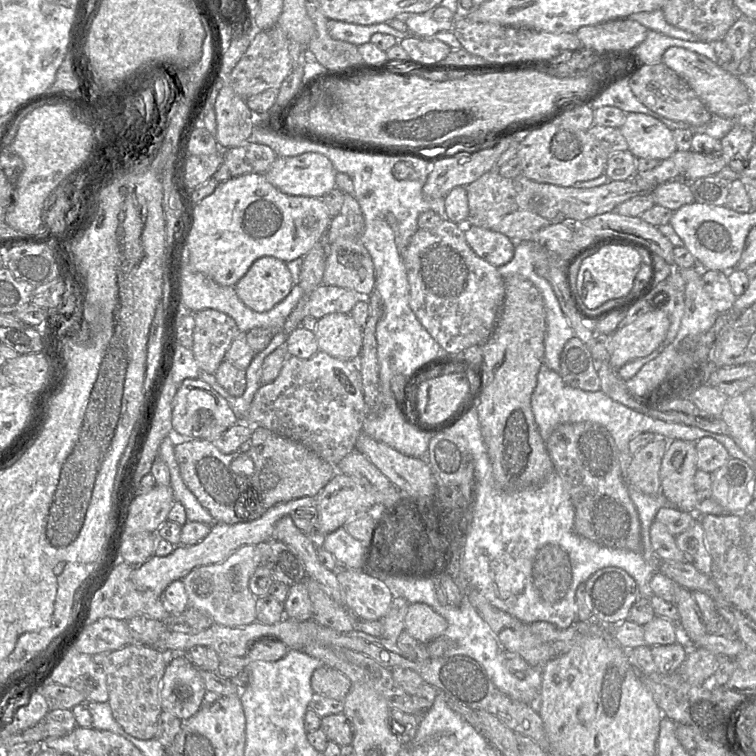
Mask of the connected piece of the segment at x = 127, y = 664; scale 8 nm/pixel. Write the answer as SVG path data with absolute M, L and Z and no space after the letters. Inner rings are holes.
M129 644L105 654L101 665L108 689L108 703L115 721L130 736L149 740L154 738L156 723L162 711L161 680L172 652L164 652L146 645Z

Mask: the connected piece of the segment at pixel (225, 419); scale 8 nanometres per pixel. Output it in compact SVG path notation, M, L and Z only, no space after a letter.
M199 378L183 380L172 401L172 429L176 439L214 441L238 420L228 402Z

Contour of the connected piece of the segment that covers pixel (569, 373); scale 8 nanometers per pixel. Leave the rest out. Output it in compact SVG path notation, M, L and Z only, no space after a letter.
M576 336L562 350L558 373L568 386L590 392L600 390L596 361L586 343Z

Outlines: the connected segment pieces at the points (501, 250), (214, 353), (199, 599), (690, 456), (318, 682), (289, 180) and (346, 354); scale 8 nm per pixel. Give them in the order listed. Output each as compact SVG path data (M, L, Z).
M464 226L464 236L478 257L497 268L510 262L514 256L515 242L502 233Z
M215 309L194 313L194 320L192 352L199 369L214 374L239 329L231 317Z
M244 545L218 564L193 569L183 579L188 607L207 612L215 624L239 627L256 621L256 597L249 589L249 581L260 566L260 552L257 545Z
M670 440L660 467L661 493L683 512L695 513L701 501L694 486L698 471L695 444L686 440Z
M323 665L313 672L311 687L316 694L343 701L352 687L352 682L340 671Z
M307 152L294 157L277 157L264 175L284 194L322 198L336 187L336 174L327 157Z
M331 313L317 320L313 331L320 351L341 360L357 360L363 329L350 314Z

